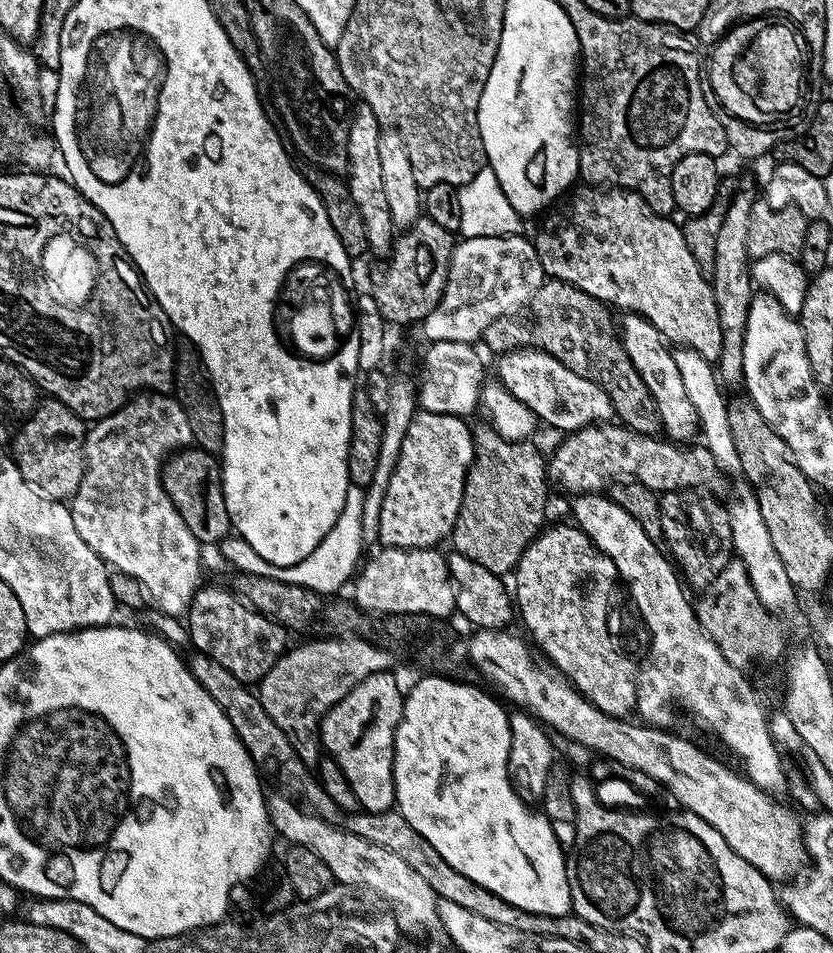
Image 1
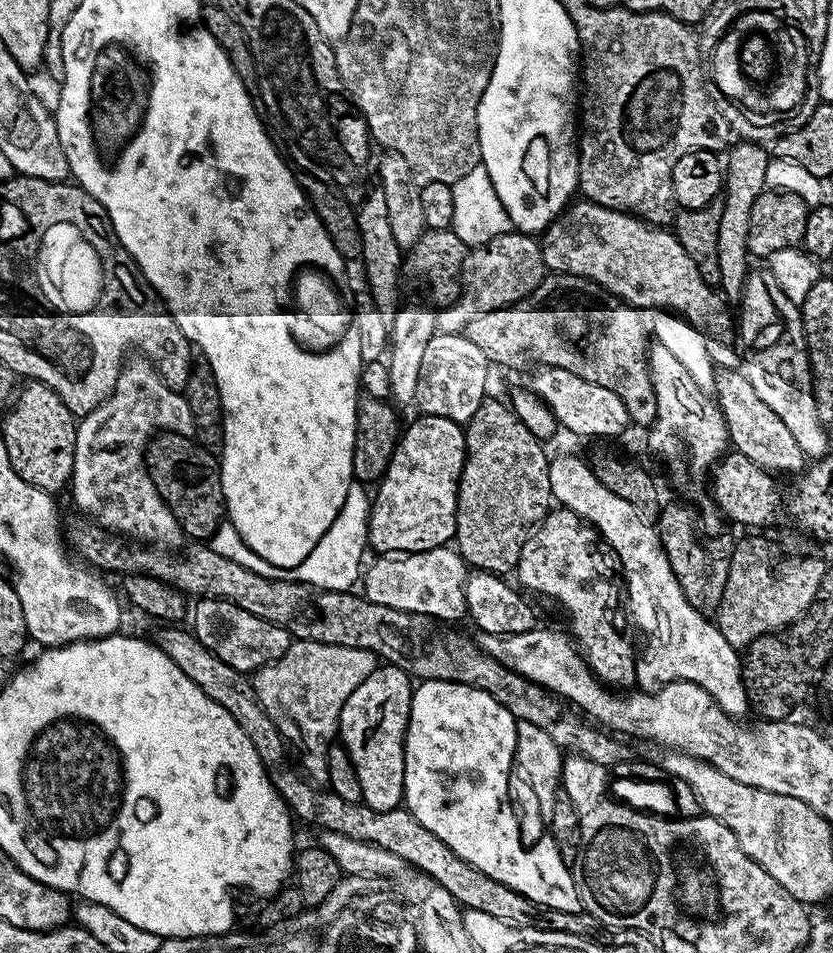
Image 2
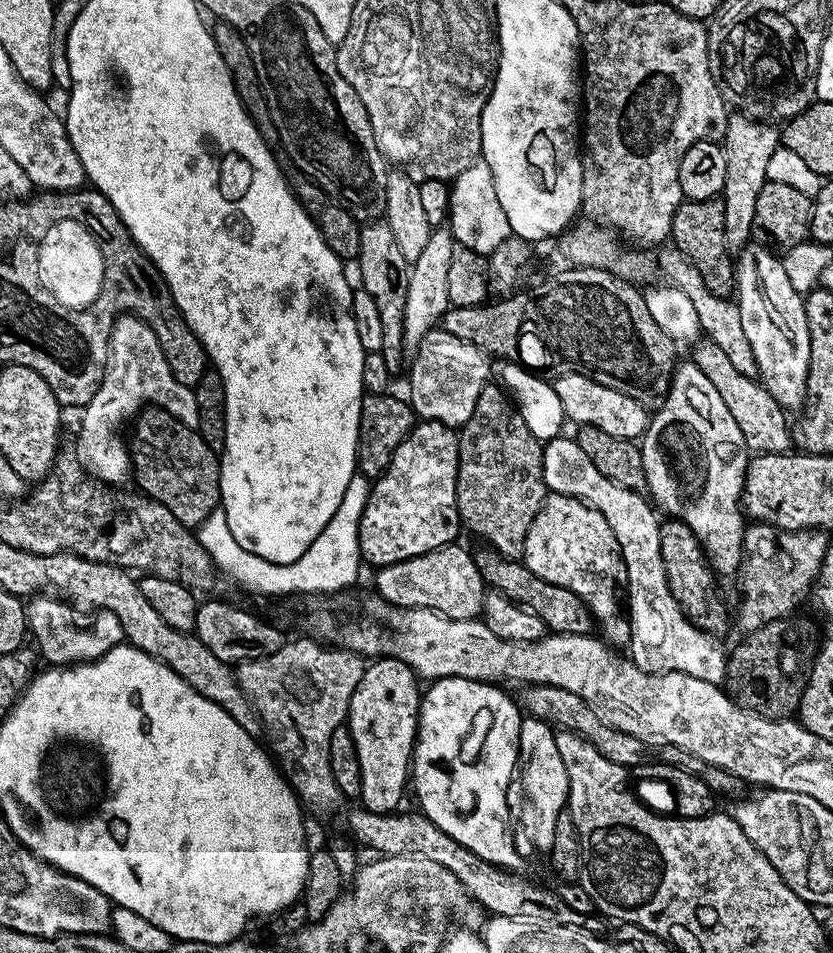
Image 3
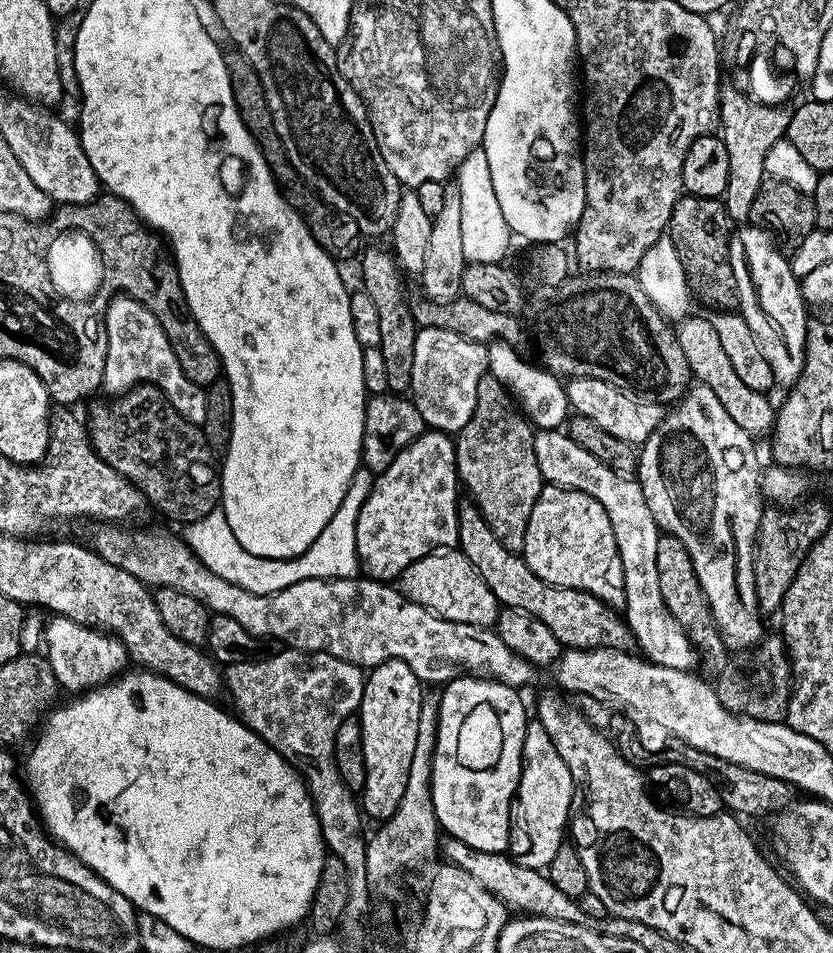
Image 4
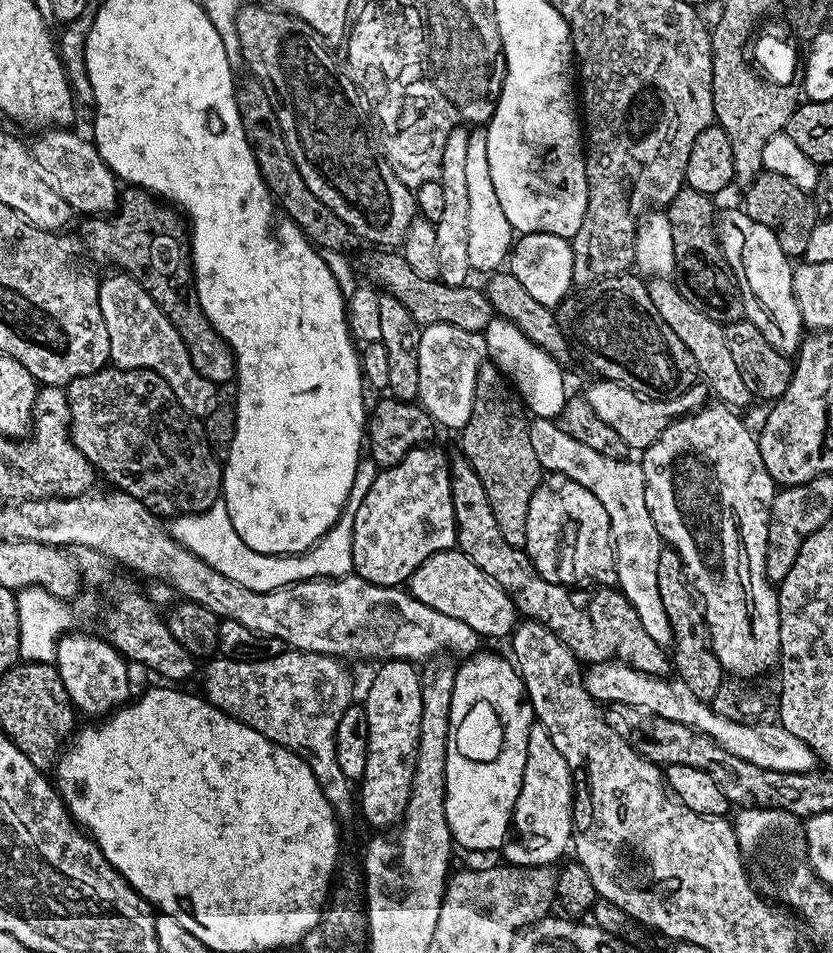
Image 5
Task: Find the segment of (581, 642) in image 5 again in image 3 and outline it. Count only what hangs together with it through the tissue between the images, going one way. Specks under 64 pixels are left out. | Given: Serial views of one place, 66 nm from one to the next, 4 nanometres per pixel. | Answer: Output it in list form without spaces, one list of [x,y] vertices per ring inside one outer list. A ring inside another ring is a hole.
[[[487,546],[475,549],[474,555],[480,577],[485,585],[491,591],[500,592],[515,604],[520,604],[524,608],[529,608],[534,614],[538,614],[538,618],[542,618],[544,627],[549,633],[565,632],[571,636],[587,636],[593,631],[594,617],[588,611],[587,604],[570,590],[538,578],[520,560],[508,560]]]

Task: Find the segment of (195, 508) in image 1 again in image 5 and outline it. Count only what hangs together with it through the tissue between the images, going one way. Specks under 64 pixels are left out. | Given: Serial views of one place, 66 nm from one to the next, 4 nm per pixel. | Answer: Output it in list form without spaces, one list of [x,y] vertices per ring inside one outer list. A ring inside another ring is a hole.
[[[105,366],[99,368],[94,374],[78,378],[66,386],[68,394],[68,418],[70,421],[70,431],[72,441],[78,446],[80,453],[92,463],[93,468],[101,477],[104,476],[112,483],[113,489],[130,494],[138,502],[142,502],[152,512],[161,518],[175,518],[177,516],[195,516],[202,512],[208,512],[210,506],[214,506],[222,496],[222,485],[224,473],[222,464],[217,453],[212,451],[208,444],[208,439],[204,433],[204,425],[199,419],[193,418],[185,412],[184,407],[178,402],[171,386],[163,380],[157,372],[151,372],[149,368],[118,368],[115,366]]]

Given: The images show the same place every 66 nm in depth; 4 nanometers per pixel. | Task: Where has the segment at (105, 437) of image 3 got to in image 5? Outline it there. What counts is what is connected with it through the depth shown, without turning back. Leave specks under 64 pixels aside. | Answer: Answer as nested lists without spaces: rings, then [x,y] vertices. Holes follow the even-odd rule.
[[[125,271],[108,276],[100,284],[98,307],[108,331],[108,355],[118,368],[149,368],[157,372],[174,390],[178,402],[193,418],[207,416],[218,396],[217,385],[202,378],[190,362],[190,354],[178,328],[156,304],[154,298]]]

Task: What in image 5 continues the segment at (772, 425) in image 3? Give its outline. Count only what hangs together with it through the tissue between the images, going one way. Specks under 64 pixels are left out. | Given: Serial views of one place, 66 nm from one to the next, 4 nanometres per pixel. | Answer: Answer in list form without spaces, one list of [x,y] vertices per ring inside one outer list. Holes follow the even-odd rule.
[[[651,277],[647,281],[647,286],[654,308],[661,315],[662,320],[670,326],[670,330],[674,331],[674,334],[677,334],[678,338],[685,343],[686,348],[690,350],[696,362],[697,373],[711,388],[713,395],[721,403],[736,410],[741,410],[740,408],[751,404],[752,394],[746,388],[738,365],[732,360],[732,354],[728,349],[725,327],[714,322],[707,314],[687,302],[679,287],[667,277]]]

